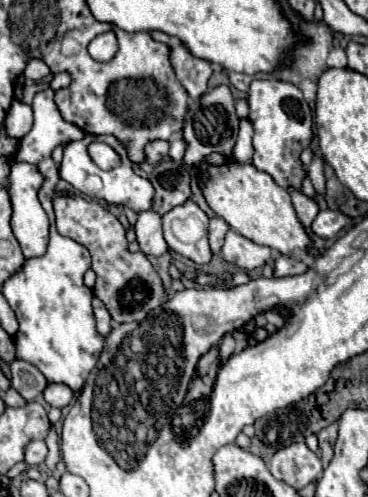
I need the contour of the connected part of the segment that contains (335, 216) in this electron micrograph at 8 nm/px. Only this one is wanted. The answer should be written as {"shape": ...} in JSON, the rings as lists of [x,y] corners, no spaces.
{"shape":[[[320,210],[310,228],[320,238],[334,238],[348,222],[350,222],[350,218],[336,210]]]}

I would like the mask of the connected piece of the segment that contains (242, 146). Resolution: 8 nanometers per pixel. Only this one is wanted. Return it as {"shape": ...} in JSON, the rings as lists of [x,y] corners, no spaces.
{"shape":[[[248,118],[240,119],[238,142],[234,146],[232,158],[238,162],[250,162],[252,160],[252,123]]]}

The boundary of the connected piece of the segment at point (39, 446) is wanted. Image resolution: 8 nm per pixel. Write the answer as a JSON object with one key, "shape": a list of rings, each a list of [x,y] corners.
{"shape":[[[36,440],[36,442],[30,442],[30,444],[28,444],[28,450],[26,450],[26,458],[24,458],[24,460],[26,460],[28,466],[38,466],[38,464],[44,462],[46,454],[48,454],[46,442]]]}

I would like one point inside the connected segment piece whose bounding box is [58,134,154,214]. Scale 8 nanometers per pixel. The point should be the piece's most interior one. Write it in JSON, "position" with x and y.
{"position":[121,186]}

